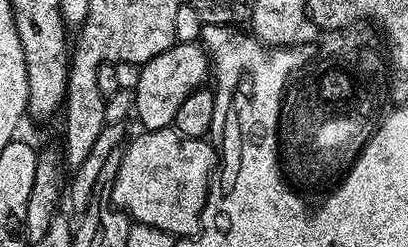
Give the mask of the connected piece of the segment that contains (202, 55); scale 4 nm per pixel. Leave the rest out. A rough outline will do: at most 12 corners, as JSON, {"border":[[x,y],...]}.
{"border":[[198,41],[138,67],[134,117],[144,131],[174,123],[209,78]]}

